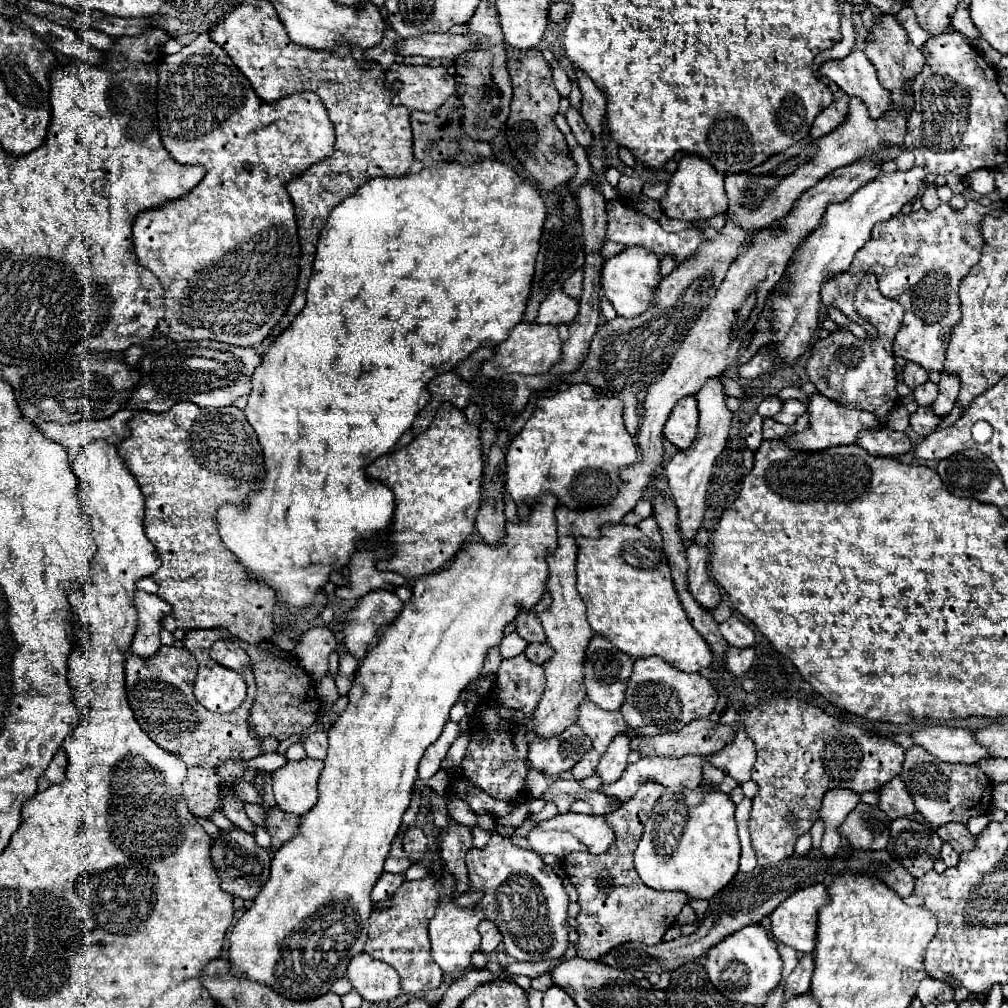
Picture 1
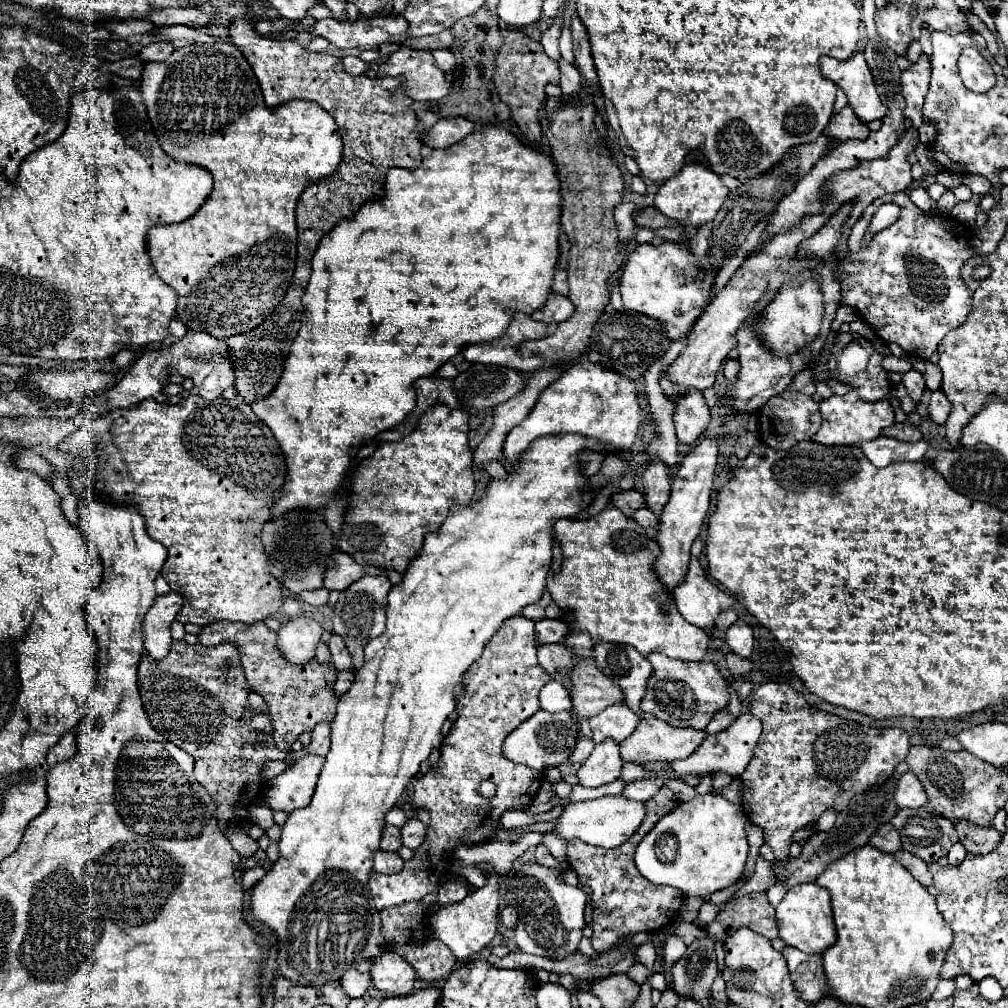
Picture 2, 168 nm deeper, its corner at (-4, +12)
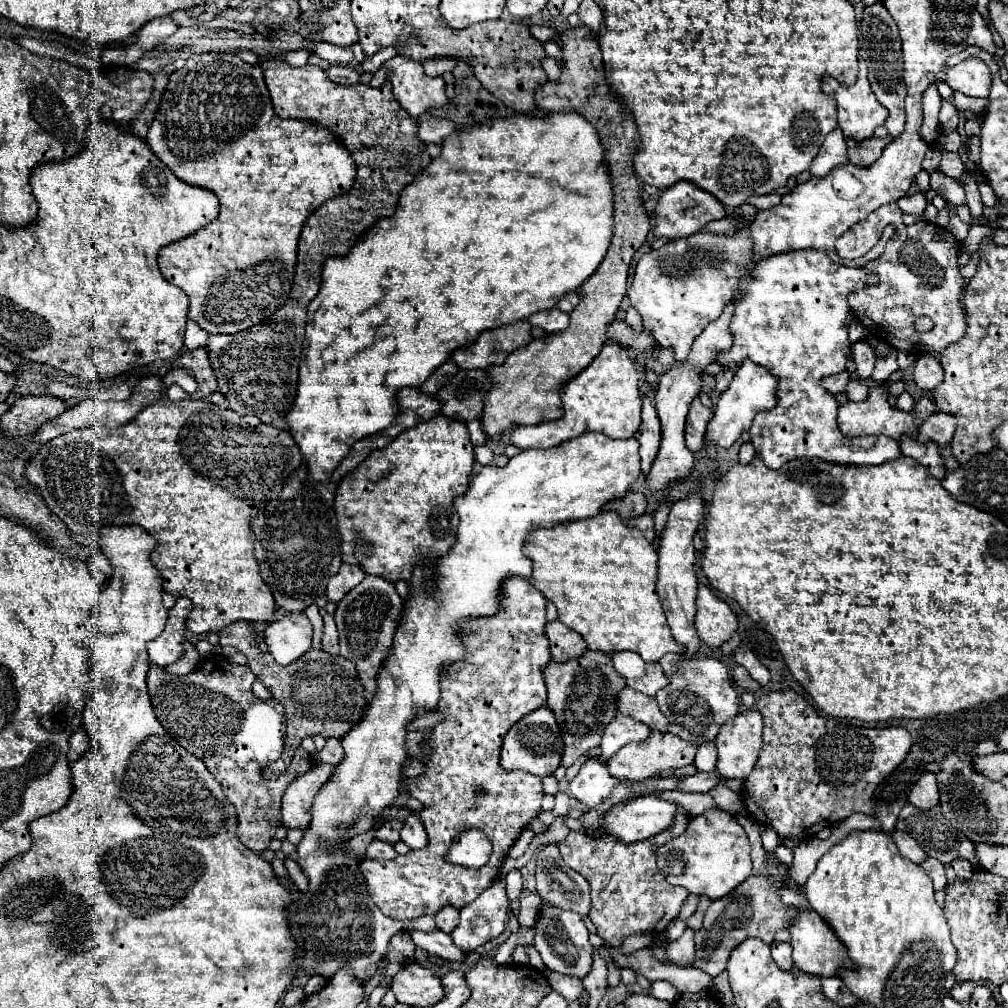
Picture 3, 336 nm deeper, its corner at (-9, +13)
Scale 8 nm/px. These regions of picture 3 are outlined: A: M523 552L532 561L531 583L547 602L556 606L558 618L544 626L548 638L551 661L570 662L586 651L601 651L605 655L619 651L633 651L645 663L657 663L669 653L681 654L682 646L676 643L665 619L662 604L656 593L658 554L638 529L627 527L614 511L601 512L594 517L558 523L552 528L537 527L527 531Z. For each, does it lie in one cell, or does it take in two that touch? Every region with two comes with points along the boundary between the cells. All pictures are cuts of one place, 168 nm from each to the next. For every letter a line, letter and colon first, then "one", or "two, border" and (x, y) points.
A: two, border (556, 620), (560, 620), (575, 630), (589, 649)

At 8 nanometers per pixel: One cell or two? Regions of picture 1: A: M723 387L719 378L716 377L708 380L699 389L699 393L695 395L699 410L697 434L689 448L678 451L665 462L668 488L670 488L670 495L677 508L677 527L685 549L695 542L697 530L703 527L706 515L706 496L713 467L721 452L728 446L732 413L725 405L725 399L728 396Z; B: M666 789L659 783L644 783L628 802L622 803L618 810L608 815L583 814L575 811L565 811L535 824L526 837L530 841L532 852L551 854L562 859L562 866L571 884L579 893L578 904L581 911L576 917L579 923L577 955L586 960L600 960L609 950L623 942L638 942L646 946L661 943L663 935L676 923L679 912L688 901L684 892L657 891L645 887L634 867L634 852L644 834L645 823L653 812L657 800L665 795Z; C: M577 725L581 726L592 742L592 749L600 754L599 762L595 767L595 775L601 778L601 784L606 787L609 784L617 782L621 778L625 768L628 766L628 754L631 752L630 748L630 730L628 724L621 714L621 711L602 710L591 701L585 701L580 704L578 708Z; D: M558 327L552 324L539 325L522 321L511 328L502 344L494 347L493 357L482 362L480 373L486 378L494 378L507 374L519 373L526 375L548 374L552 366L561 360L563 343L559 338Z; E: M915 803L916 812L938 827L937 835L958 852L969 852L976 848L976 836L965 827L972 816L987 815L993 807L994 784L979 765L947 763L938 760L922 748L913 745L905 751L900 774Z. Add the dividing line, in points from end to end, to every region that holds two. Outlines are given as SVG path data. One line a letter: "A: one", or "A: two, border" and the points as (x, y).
A: one
B: two, border (606, 815), (605, 818), (613, 826), (615, 838), (603, 854), (576, 850), (561, 858)
C: two, border (628, 734), (617, 735), (600, 755)
D: one
E: two, border (964, 825), (960, 822), (949, 822), (938, 827)

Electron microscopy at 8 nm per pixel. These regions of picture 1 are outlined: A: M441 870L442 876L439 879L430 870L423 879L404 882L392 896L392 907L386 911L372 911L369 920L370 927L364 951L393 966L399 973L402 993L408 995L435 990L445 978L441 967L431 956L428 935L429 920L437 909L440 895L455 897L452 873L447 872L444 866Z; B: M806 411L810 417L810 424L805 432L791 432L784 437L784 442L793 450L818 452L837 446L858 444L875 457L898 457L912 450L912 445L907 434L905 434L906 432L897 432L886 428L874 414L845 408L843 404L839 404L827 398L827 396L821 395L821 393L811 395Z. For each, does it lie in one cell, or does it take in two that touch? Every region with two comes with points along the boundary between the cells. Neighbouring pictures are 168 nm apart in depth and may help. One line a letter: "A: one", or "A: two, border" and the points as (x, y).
A: one
B: two, border (883, 426), (879, 429), (865, 430), (857, 438), (857, 443)

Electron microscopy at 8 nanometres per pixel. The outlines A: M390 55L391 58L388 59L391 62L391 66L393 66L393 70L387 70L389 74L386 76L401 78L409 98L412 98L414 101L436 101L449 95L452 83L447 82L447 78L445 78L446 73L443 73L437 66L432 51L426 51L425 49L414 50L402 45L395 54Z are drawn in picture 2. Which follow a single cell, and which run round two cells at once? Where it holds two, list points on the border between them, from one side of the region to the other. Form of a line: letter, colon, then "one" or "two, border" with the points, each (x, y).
A: one

